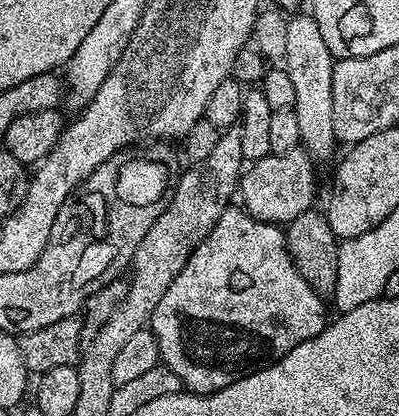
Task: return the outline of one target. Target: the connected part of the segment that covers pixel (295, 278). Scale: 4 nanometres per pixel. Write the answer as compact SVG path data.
M231 205L224 211L223 216L217 221L217 225L213 225L211 232L196 245L195 252L181 269L179 276L171 282L169 289L165 289L165 297L161 297L161 301L157 301L157 309L153 309L151 314L149 330L156 337L162 366L173 369L173 373L177 373L177 377L188 392L197 395L211 395L215 391L225 389L225 385L233 385L233 381L240 375L252 375L255 371L273 365L281 357L285 357L285 353L297 349L297 345L321 334L329 322L329 314L327 315L326 309L323 308L323 303L325 303L324 296L318 295L309 285L309 281L305 281L305 277L301 277L301 273L297 273L287 252L287 237L284 228L277 223L266 223L255 219L248 211L244 211L242 206Z

